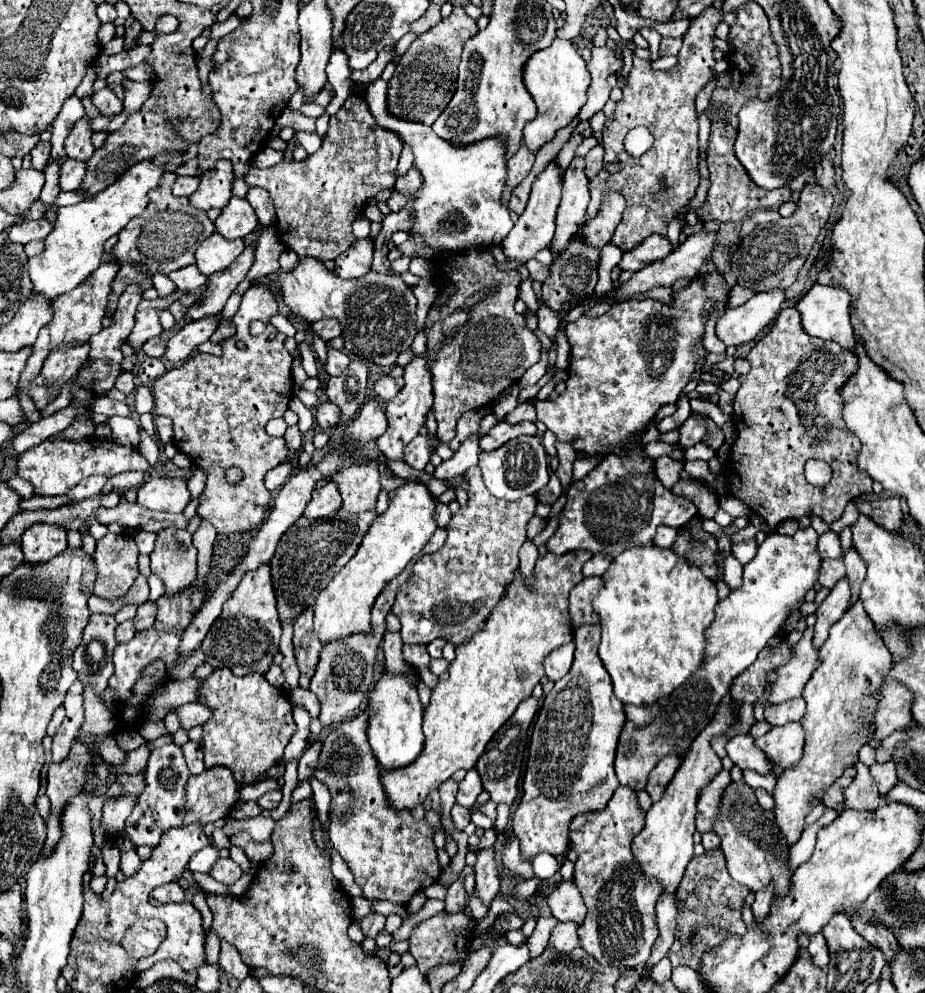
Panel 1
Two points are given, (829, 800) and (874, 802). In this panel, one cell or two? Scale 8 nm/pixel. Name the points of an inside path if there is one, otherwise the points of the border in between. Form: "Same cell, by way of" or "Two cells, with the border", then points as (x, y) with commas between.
Two cells, with the border (845, 809), (844, 790), (846, 790), (846, 788), (848, 788), (848, 786), (852, 784), (854, 778), (856, 777), (857, 770), (855, 769), (855, 767)

